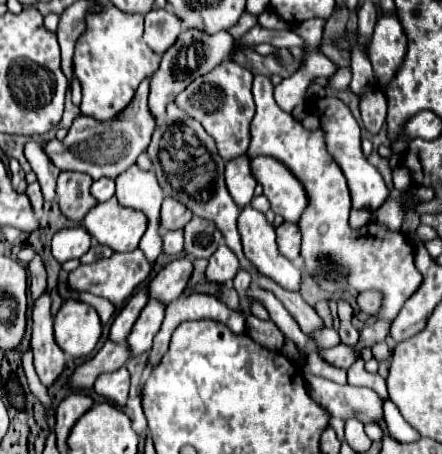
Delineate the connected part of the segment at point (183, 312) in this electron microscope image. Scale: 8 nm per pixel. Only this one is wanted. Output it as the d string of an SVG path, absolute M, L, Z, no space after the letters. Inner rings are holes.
M192 293L192 295L182 295L180 299L172 301L166 305L164 321L160 331L154 337L154 345L150 349L150 363L158 363L160 357L168 351L170 337L174 329L182 321L194 321L194 319L216 319L228 325L234 333L244 333L244 317L242 313L226 307L216 295L206 295L206 293Z

